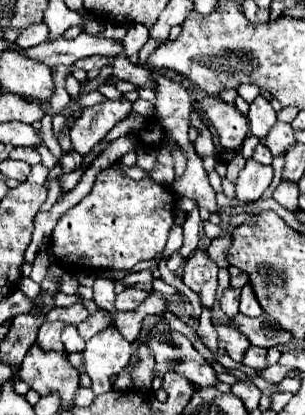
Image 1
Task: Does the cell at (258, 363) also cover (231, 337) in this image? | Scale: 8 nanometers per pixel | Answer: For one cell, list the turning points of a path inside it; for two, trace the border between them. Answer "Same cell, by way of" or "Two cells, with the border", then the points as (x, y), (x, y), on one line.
Two cells, with the border (242, 362), (245, 359), (245, 356), (247, 355), (247, 352), (249, 351), (249, 348), (251, 346)

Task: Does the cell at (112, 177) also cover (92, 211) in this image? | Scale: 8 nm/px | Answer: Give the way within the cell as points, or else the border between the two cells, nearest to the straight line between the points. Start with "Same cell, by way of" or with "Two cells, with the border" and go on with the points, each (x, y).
Same cell, by way of (96, 210)

